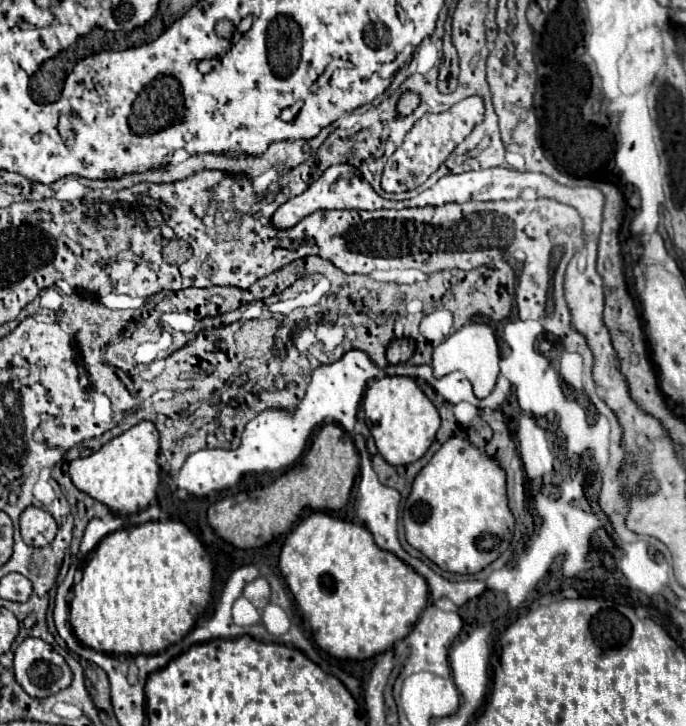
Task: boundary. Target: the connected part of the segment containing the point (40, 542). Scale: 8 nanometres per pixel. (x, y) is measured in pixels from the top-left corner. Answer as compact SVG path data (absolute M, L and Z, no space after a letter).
M27 507L21 513L19 527L21 527L23 541L33 547L49 545L57 533L55 519L45 509L39 509L39 507Z

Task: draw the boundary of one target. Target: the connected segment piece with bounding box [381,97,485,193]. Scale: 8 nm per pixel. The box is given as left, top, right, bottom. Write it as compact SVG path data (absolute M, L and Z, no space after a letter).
M467 97L443 113L423 115L407 133L403 145L397 147L397 151L389 157L381 177L383 191L401 193L423 185L439 169L439 165L451 155L451 151L471 133L471 129L483 121L483 113L485 107L481 97Z

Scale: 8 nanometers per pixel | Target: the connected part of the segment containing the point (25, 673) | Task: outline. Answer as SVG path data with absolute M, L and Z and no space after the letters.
M27 637L15 649L13 671L17 683L31 697L49 697L65 689L73 679L65 659L37 637Z

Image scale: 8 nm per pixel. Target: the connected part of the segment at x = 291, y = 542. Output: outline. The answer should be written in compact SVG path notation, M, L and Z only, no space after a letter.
M311 513L287 535L279 555L279 569L303 619L311 627L315 643L337 659L363 661L391 649L395 641L409 635L429 599L427 581L417 571L393 553L379 549L363 525L341 521L329 513Z

